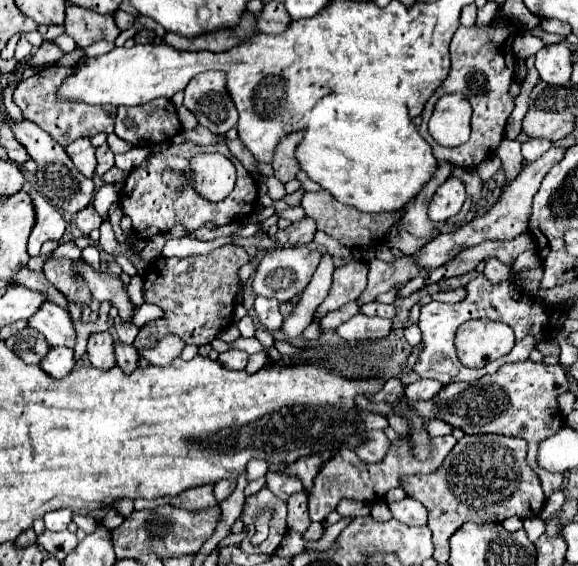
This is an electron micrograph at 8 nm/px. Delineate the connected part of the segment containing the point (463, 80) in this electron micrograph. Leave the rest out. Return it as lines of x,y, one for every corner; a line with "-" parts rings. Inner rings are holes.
506,18
492,20
486,26
470,26
470,28
460,26
456,30
452,44
450,44
450,58
452,58
450,74
440,84
440,88
430,96
430,100
426,102
424,112
422,112
420,134
432,146
432,154
436,160
440,160
440,162
448,160
448,162
462,166
462,168
476,168
484,158
492,156
494,150
498,148
498,144
504,140
504,126
506,126
510,112
514,110
514,100
508,94
508,88
514,80
516,58
512,52
512,42
516,36
518,36
518,26
-
452,92
462,92
474,108
472,136
466,144
462,144
462,148
444,148
444,146
436,144
428,134
428,120
432,116
436,100
440,96
452,94

